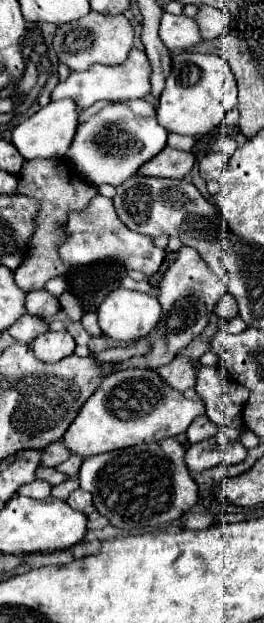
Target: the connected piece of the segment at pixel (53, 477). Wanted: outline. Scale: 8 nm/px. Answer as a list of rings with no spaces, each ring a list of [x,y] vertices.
[[[38,467],[36,469],[36,479],[48,481],[50,485],[60,485],[60,483],[64,483],[68,479],[68,475],[58,473],[56,469],[50,469],[50,467]]]

